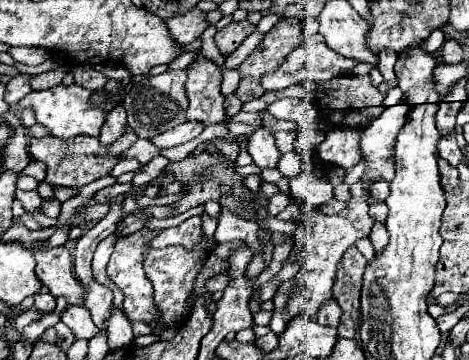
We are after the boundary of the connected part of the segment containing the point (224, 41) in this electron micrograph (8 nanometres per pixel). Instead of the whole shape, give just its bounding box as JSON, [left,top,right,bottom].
[214,20,256,58]

